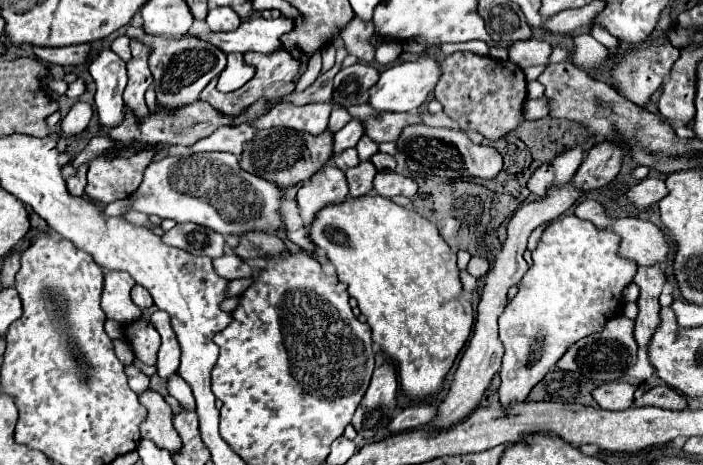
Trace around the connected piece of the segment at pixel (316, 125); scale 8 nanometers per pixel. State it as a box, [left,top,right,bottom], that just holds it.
[247,103,331,135]

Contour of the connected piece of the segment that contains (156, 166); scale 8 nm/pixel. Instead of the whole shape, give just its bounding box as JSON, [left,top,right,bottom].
[109,153,283,235]

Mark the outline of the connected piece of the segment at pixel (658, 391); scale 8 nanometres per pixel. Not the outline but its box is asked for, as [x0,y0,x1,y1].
[633,385,687,411]

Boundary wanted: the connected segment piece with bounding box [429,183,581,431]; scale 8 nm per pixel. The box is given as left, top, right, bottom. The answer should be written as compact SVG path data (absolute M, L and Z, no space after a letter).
M567 183L565 187L559 187L559 189L553 187L553 189L549 189L547 197L537 199L537 201L531 201L531 203L525 203L511 217L511 221L507 225L507 241L505 241L503 249L497 253L495 263L493 263L493 269L485 277L485 287L483 287L483 295L481 295L481 301L479 301L479 307L477 307L477 321L475 321L473 337L471 337L471 341L469 341L469 345L467 345L467 349L465 349L465 353L463 353L463 357L459 361L459 367L455 371L455 377L453 377L453 383L451 383L451 389L449 389L447 397L439 403L437 415L429 423L431 429L435 429L435 431L449 429L449 427L457 425L459 421L463 421L465 417L469 417L475 411L475 407L479 405L485 389L491 383L491 377L501 367L503 345L501 345L501 341L497 337L497 319L499 319L499 315L505 309L509 287L515 285L515 283L519 283L523 279L523 275L527 273L527 269L529 269L527 263L525 263L525 259L523 259L523 253L527 249L527 237L541 223L547 223L547 221L557 219L579 197L581 197L581 193L575 191L571 183Z

